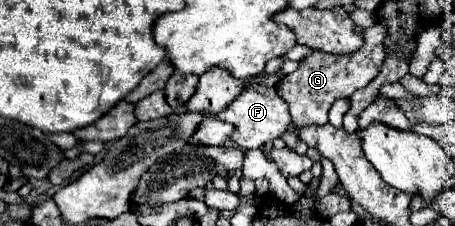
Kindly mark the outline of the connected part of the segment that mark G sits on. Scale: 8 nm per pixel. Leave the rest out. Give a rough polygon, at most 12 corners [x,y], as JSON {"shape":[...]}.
{"shape":[[384,26],[360,50],[312,52],[276,92],[298,126],[326,124],[338,98],[378,76]]}

